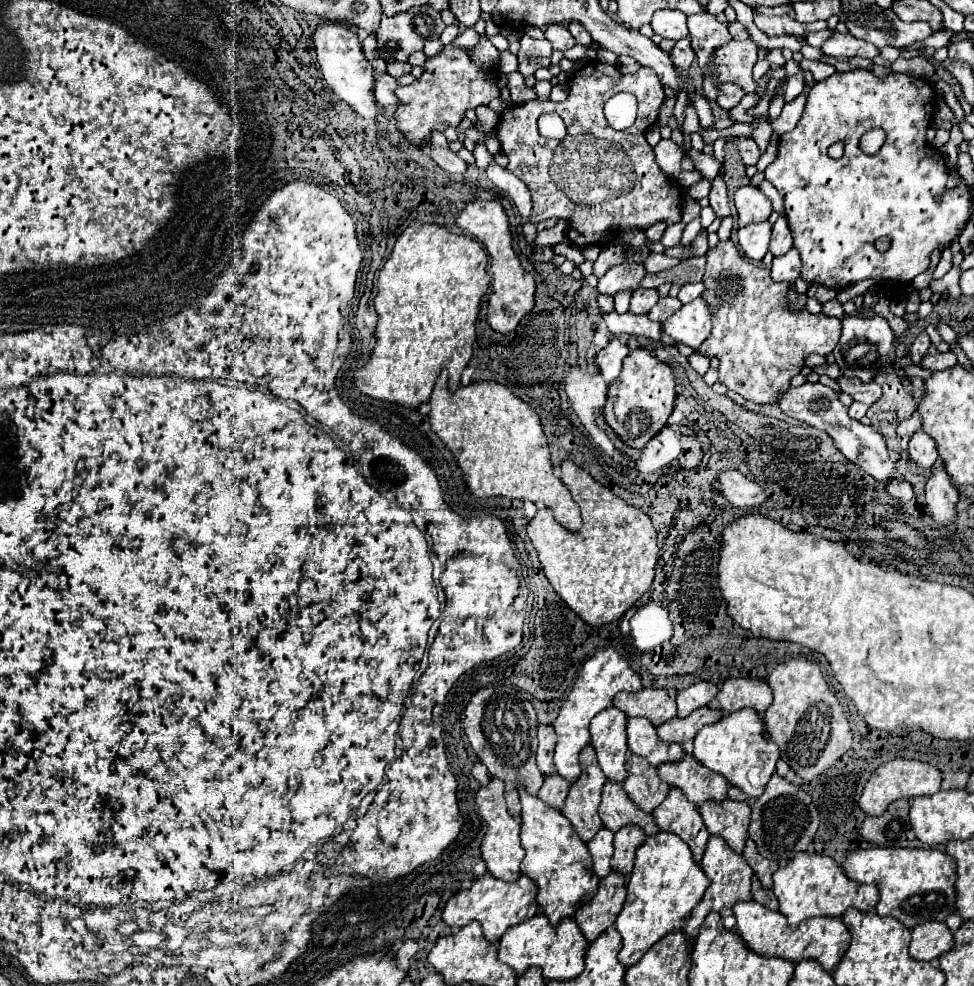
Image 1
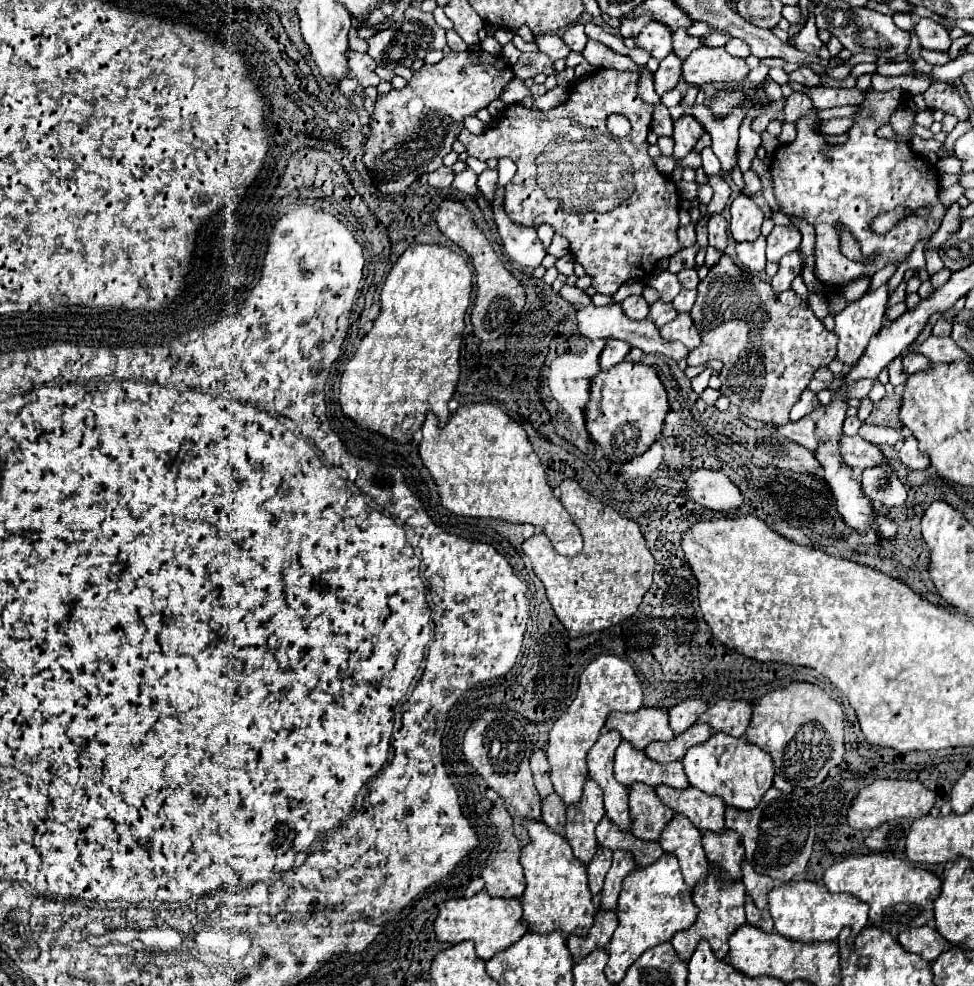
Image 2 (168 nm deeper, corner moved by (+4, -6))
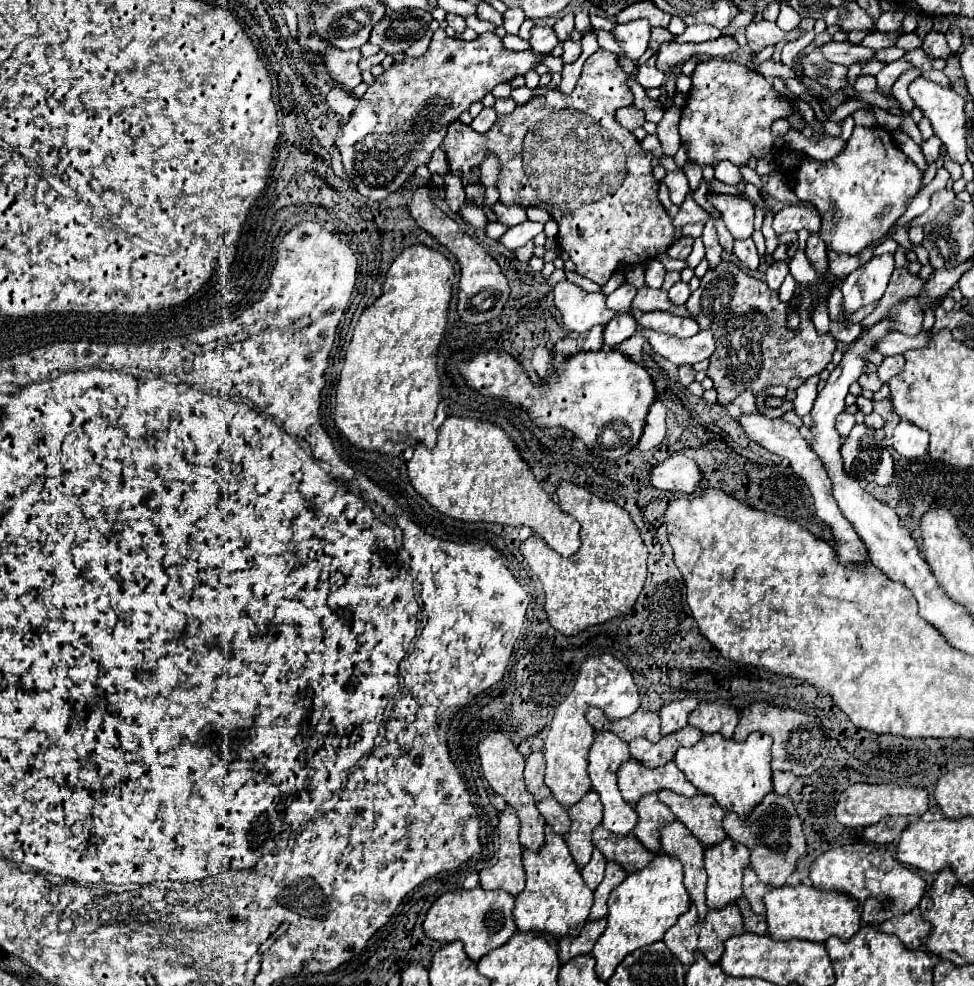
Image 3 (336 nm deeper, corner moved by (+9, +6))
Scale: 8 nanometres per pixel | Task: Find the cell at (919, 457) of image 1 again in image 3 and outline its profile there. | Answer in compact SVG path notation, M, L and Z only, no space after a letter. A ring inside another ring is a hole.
M901 420L893 432L893 448L905 458L919 458L927 452L929 434L907 420Z

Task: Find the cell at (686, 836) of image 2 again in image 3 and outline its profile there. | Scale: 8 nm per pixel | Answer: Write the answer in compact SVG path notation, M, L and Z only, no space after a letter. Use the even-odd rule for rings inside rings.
M679 820L661 826L659 836L661 836L661 850L681 860L685 872L685 888L697 906L699 920L703 920L707 914L705 904L707 874L703 866L703 846L699 846L699 840Z

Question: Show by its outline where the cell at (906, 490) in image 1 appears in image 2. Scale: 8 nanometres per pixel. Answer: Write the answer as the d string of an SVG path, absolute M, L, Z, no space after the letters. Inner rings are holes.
M888 460L862 472L862 492L870 500L882 502L886 508L900 506L906 500L906 488L900 482L898 472L888 464Z

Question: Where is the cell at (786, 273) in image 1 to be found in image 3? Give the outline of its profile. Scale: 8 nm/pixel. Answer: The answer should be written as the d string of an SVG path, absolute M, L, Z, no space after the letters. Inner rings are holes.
M777 260L769 266L769 270L765 272L765 282L767 286L771 286L771 290L777 290L783 284L783 278L789 274L789 266L785 260Z

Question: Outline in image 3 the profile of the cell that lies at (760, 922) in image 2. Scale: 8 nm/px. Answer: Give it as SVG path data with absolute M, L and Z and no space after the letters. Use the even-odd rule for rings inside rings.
M741 896L737 900L737 906L743 914L743 926L747 932L755 932L755 934L767 934L767 922L765 922L765 916L763 914L755 914L747 902L745 896Z

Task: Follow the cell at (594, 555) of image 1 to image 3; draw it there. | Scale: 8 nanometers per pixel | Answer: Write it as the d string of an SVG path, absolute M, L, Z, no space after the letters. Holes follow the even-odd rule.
M561 482L555 494L559 506L579 520L583 528L583 546L577 554L563 558L561 554L555 554L543 538L533 534L521 542L519 550L543 584L545 610L551 626L561 634L573 636L589 626L633 610L645 582L649 552L629 512L619 508L615 502L601 500L573 482Z

